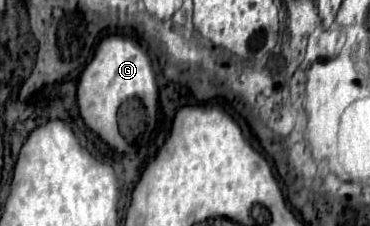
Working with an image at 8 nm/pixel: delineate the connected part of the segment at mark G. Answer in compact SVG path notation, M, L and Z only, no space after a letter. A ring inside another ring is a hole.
M120 34L106 36L104 40L100 40L94 58L80 74L78 108L88 128L92 128L106 144L114 146L118 152L126 152L128 144L118 130L116 114L120 104L132 96L140 98L144 104L152 104L152 112L158 114L158 88L156 88L150 58L134 38L120 36Z

